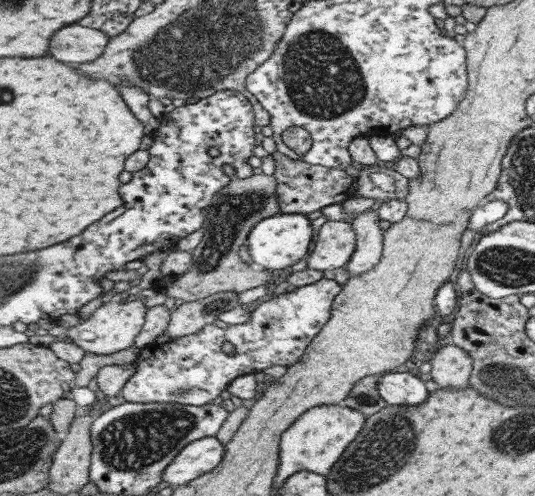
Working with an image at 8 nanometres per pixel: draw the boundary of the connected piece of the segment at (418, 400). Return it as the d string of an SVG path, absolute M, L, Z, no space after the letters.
M413 369L406 373L381 375L378 390L390 405L419 406L428 397L424 383L417 379Z

